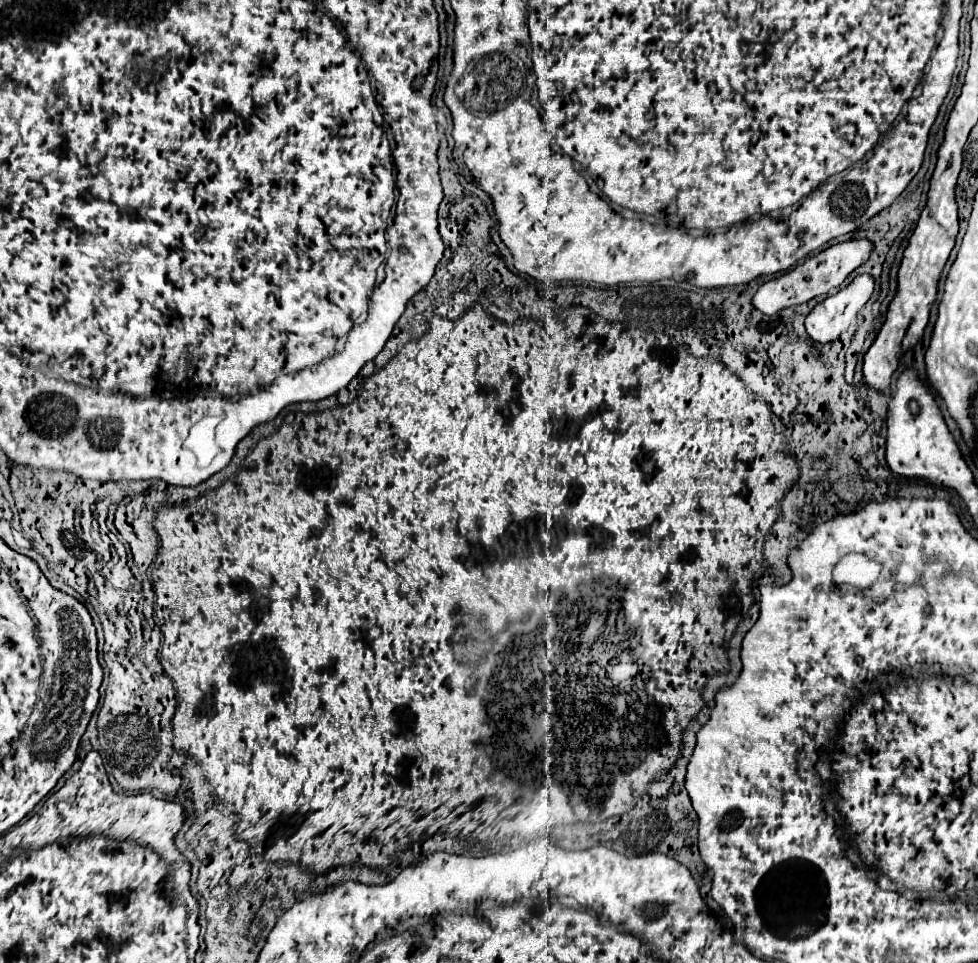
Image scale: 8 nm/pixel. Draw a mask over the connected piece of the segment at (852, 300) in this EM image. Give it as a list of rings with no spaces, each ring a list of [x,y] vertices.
[[[867,273],[857,275],[845,289],[825,297],[813,307],[805,319],[809,337],[817,343],[835,341],[843,331],[849,329],[855,315],[865,307],[875,291],[875,279]]]

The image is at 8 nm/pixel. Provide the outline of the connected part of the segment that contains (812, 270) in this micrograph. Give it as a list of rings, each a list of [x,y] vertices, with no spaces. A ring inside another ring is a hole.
[[[849,239],[843,243],[835,243],[825,251],[809,257],[803,265],[797,265],[795,269],[765,281],[755,293],[753,305],[765,315],[773,315],[785,307],[805,303],[819,295],[827,295],[831,289],[837,289],[847,279],[849,273],[853,273],[859,265],[863,265],[871,257],[871,251],[873,251],[873,243],[869,239]]]

